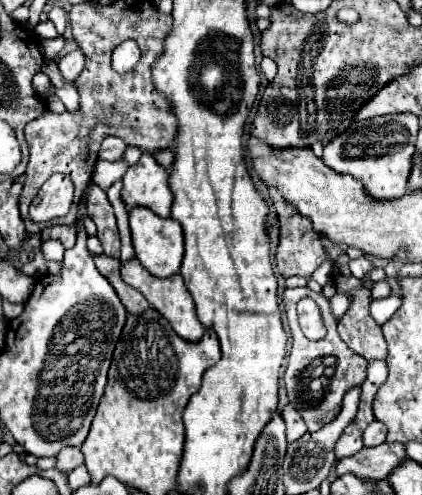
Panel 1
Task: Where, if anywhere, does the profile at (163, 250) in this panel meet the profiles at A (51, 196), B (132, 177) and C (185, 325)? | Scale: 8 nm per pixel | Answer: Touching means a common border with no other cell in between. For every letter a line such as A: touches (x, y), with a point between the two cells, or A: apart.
A: apart
B: touches (151, 211)
C: touches (152, 273)

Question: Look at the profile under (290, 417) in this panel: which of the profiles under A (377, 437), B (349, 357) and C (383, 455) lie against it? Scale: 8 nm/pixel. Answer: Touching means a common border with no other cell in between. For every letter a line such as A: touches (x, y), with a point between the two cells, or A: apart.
A: apart
B: touches (300, 414)
C: apart

